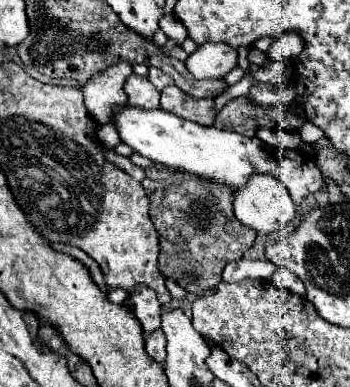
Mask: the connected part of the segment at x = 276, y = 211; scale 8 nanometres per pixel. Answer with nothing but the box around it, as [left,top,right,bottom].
[234,173,296,235]

